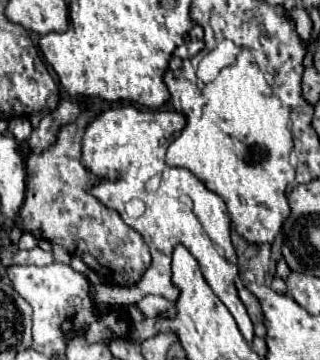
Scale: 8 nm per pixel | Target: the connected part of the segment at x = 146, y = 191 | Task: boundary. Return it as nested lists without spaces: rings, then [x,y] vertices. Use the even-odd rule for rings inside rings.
[[[131,105],[107,109],[87,125],[81,141],[83,143],[81,163],[85,165],[85,169],[89,169],[89,173],[95,179],[99,179],[95,185],[91,185],[89,193],[97,197],[105,207],[115,209],[121,215],[121,219],[145,239],[151,251],[151,259],[157,263],[149,265],[143,271],[141,279],[131,287],[105,283],[92,286],[92,297],[95,303],[111,307],[135,305],[145,295],[161,295],[175,302],[179,296],[179,289],[171,281],[171,260],[173,245],[181,243],[199,261],[205,281],[209,283],[213,293],[223,301],[223,305],[231,311],[247,343],[251,343],[253,323],[243,303],[239,301],[235,289],[235,277],[239,275],[235,249],[231,247],[229,251],[227,243],[215,245],[223,243],[223,238],[231,239],[231,221],[227,205],[217,193],[209,191],[189,169],[165,165],[167,147],[181,133],[183,127],[185,117],[177,111],[139,111],[137,107]]]

